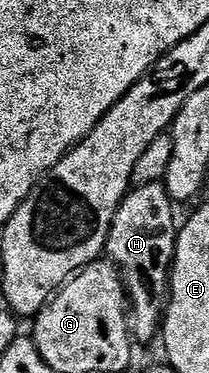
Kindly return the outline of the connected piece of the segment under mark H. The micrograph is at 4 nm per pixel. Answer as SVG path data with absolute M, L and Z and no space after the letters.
M166 184L140 185L132 188L119 204L107 236L106 256L114 261L127 289L131 335L136 342L160 336L171 284L171 262L175 260L176 202L171 200Z

